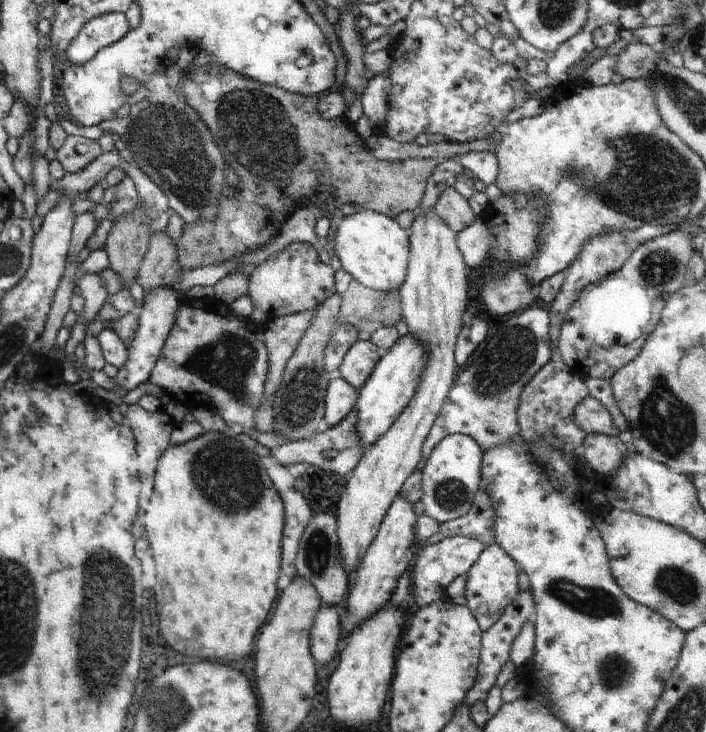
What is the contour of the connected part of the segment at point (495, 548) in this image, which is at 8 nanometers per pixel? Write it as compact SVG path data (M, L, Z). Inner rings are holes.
M497 544L487 546L486 550L480 554L478 562L475 562L474 566L468 570L465 590L467 604L465 605L478 621L482 632L498 622L506 606L520 592L518 589L519 571L520 566Z

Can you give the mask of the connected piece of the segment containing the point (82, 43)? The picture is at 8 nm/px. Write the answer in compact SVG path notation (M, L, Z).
M124 13L98 16L82 26L80 34L68 44L64 54L73 66L84 66L98 50L122 40L131 29Z

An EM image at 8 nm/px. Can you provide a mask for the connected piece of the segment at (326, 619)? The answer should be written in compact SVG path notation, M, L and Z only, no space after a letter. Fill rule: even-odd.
M321 605L316 620L310 628L310 652L319 664L328 664L338 652L338 642L342 634L340 616L335 606Z

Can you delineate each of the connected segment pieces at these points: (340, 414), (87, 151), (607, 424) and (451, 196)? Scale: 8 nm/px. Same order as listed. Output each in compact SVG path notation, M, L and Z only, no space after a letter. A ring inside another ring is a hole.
M342 378L334 379L328 383L325 396L324 420L328 428L338 426L358 402L358 391Z
M68 135L56 154L57 161L67 174L84 170L93 160L103 153L97 140L78 135Z
M590 396L574 406L574 424L578 424L578 428L582 428L586 434L605 434L618 437L621 432L614 424L606 406L602 406L601 402Z
M448 187L433 206L434 214L445 222L455 233L468 228L478 218L470 209L468 201L462 198L454 187Z

